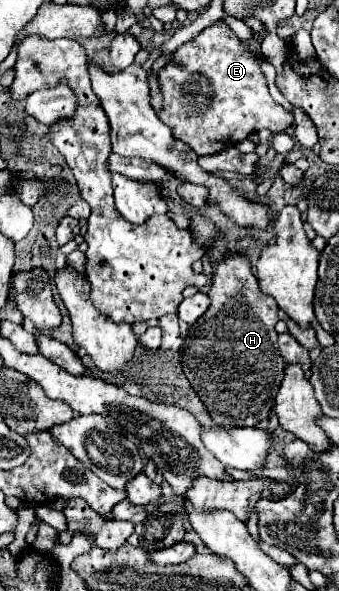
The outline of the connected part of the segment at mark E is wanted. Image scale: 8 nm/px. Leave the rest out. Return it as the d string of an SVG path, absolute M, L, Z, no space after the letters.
M223 19L203 29L195 39L183 43L175 51L171 63L159 73L159 89L163 93L163 111L159 113L159 119L165 121L173 135L183 139L183 143L187 143L197 155L213 155L221 149L235 147L259 129L281 133L293 125L293 113L275 103L267 89L267 81L261 71L261 59L243 47L241 39Z

